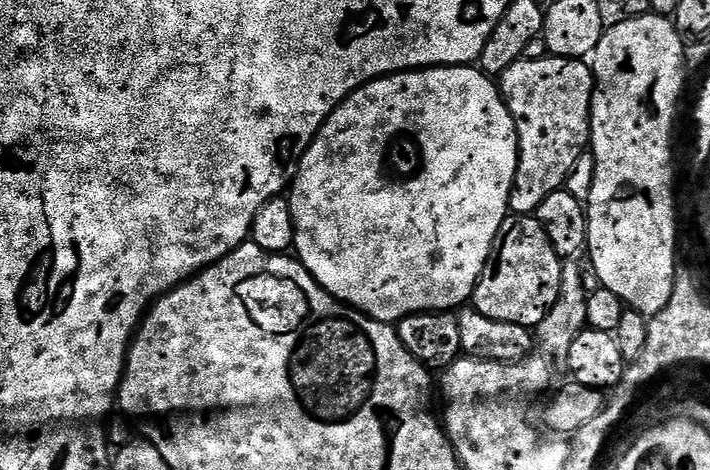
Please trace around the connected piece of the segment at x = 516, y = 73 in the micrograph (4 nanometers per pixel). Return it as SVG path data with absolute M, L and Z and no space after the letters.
M549 54L540 60L522 59L514 62L514 66L500 73L498 87L516 123L520 147L518 170L508 207L515 215L527 216L535 213L536 208L542 206L546 198L550 198L550 194L561 191L567 185L570 170L574 170L574 162L578 162L580 155L589 147L592 135L594 77L591 67L584 60L567 60Z

